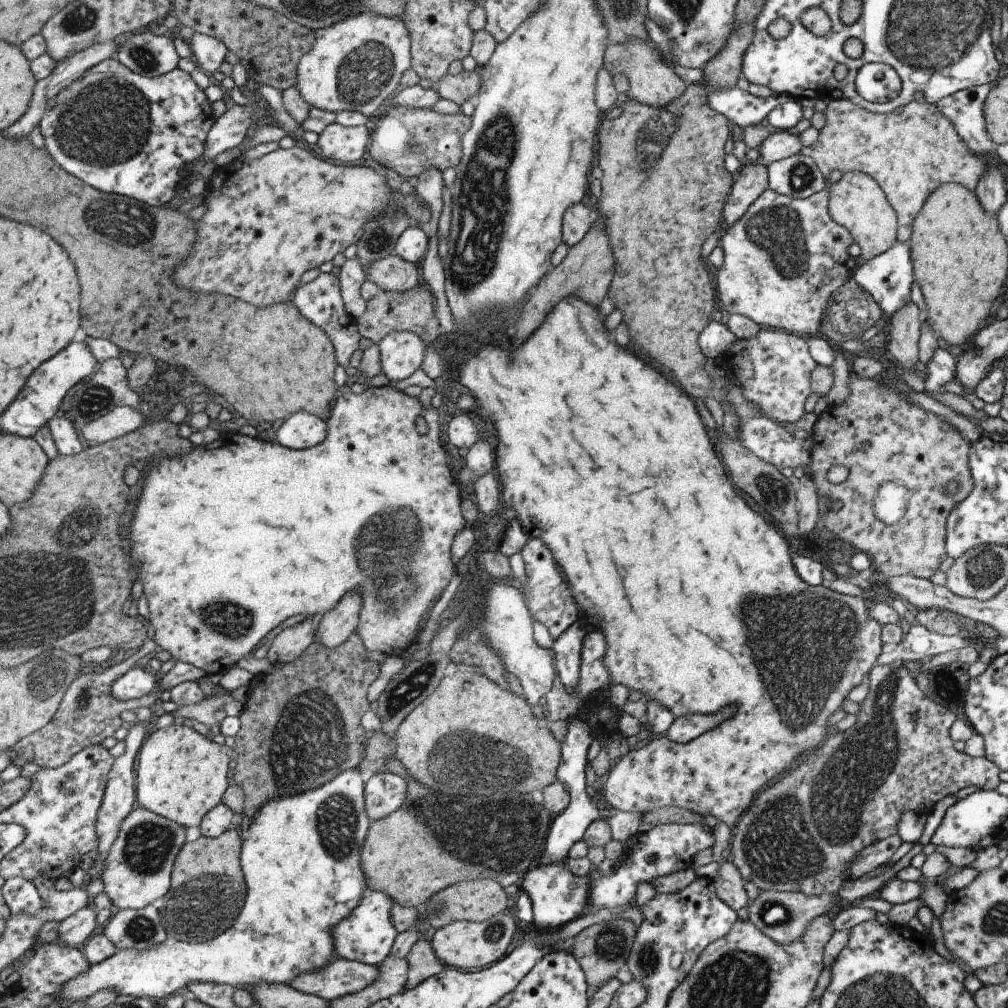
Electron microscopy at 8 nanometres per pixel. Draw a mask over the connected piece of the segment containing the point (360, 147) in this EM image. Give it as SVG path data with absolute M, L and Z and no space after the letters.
M333 122L321 130L315 145L323 158L343 165L353 164L363 156L367 140L369 134L363 125L346 127Z

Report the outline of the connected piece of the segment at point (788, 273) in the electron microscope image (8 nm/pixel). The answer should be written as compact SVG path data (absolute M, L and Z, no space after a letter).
M767 188L753 201L753 204L747 208L743 216L732 222L725 230L725 233L719 236L717 244L722 250L722 263L716 268L717 274L715 274L715 290L717 290L719 302L725 307L727 314L739 313L747 316L751 322L755 322L761 328L783 329L788 333L801 336L819 336L820 321L822 320L824 309L827 307L827 300L841 284L852 276L857 268L853 257L847 253L847 246L851 243L852 236L849 231L828 215L828 194L825 188L804 199L790 199Z

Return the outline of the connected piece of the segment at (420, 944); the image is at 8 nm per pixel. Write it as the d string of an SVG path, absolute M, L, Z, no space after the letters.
M415 940L405 956L408 964L405 986L403 989L415 988L422 980L441 972L445 968L434 955L427 941Z

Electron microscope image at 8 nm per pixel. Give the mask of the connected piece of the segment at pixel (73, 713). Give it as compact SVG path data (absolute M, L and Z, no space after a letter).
M129 658L125 664L114 665L105 669L103 672L91 672L80 676L71 683L67 691L67 699L63 699L63 704L58 708L53 720L44 726L40 731L31 735L27 740L23 740L15 746L15 749L9 750L9 764L21 766L25 762L37 763L40 767L55 768L63 766L69 762L77 752L93 745L99 745L105 738L113 736L115 730L124 724L121 720L121 714L125 710L133 711L135 708L148 707L153 712L158 712L158 705L161 704L161 694L165 690L175 688L178 684L185 681L195 681L199 678L206 678L206 670L188 664L183 661L176 662L175 666L167 673L160 675L159 686L155 692L144 696L141 699L131 699L120 701L112 695L112 684L118 678L121 678L126 672L131 671L135 666L137 658Z

